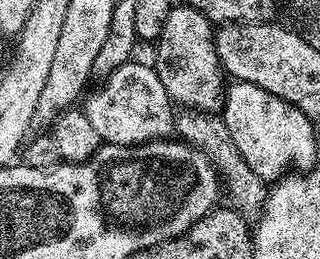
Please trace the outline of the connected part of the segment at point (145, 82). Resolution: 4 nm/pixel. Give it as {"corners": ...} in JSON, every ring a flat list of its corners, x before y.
{"corners":[[131,61,120,65,112,74,101,80,98,88,85,96,86,104,84,110,88,121,92,121,96,133,100,133,103,143,115,143,116,145,136,145,137,143,150,143,153,139,165,139,175,134,174,119,176,116,175,108,171,100,166,98,164,85,160,85,160,77,155,73,153,66,146,67,139,61]]}

